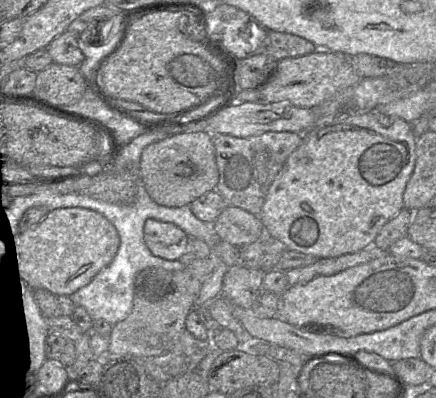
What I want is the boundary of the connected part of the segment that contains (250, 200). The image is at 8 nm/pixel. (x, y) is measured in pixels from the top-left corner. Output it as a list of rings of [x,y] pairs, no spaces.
[[[266,132],[246,138],[227,134],[213,135],[219,173],[216,190],[222,195],[227,206],[239,207],[259,216],[272,181],[301,142],[302,134],[295,132]]]

